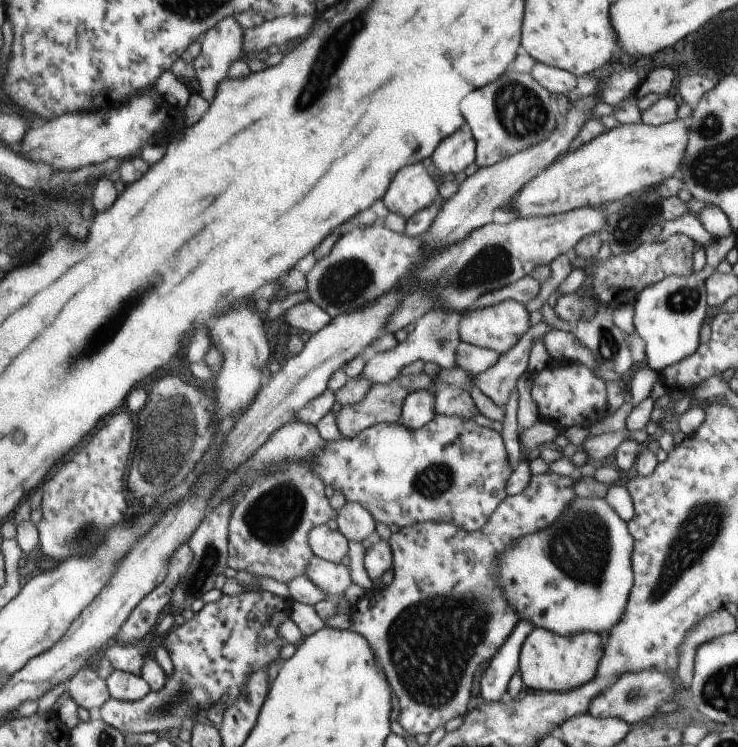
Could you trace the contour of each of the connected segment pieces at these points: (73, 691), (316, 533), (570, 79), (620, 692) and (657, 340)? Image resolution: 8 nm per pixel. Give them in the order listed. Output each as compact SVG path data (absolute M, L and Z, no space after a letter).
M90 666L80 670L66 685L70 698L76 702L81 711L100 708L111 697L104 679Z
M326 524L312 528L308 533L308 545L316 558L341 563L349 551L348 540L340 530L332 530Z
M535 62L530 76L552 94L576 93L576 77L567 70L551 67L541 62Z
M656 668L642 670L642 672L624 672L588 704L587 713L594 718L616 717L622 718L624 722L628 722L630 725L638 725L650 716L658 714L660 704L664 704L674 695L675 683L675 680L668 678L664 672L660 672Z
M704 270L686 277L666 276L637 293L634 303L634 328L644 340L647 366L658 374L668 366L691 357L700 345L700 329L706 318L707 289Z

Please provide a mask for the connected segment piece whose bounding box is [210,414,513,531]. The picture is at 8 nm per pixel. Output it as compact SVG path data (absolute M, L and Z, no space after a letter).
M460 416L435 417L416 430L406 428L404 424L380 422L362 430L354 438L343 437L337 441L326 442L312 424L293 419L276 430L236 472L230 472L220 484L216 496L210 500L210 509L224 500L233 502L235 497L246 490L254 480L256 472L272 464L292 464L292 462L310 462L316 476L324 486L332 486L334 494L342 494L346 502L362 504L377 524L406 528L422 522L447 522L467 531L482 530L498 505L506 498L505 484L513 472L508 462L504 440L498 431L480 426L470 418Z

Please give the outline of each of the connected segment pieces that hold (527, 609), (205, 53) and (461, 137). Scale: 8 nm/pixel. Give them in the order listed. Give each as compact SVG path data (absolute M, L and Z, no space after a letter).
M574 498L560 518L534 534L518 538L518 542L498 554L494 580L502 590L508 606L521 618L528 618L534 628L550 630L558 636L572 636L578 632L608 634L622 620L628 596L634 584L632 574L632 534L614 508L604 498Z
M229 16L206 31L200 39L200 54L193 62L194 82L208 102L212 102L216 86L225 79L233 62L244 58L244 29L235 17Z
M468 126L444 138L431 154L431 161L443 174L458 174L475 162L476 140Z

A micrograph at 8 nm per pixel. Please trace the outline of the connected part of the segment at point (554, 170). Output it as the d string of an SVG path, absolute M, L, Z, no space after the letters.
M678 119L658 126L641 122L610 129L541 170L530 182L519 188L508 208L522 218L548 217L570 212L582 205L599 205L609 202L612 198L624 200L630 194L636 195L642 190L658 188L664 180L680 174L680 162L688 148L688 127L687 120Z

